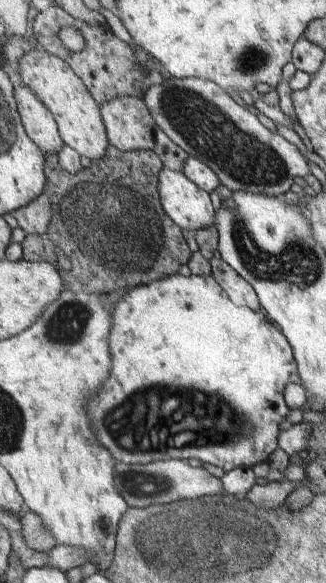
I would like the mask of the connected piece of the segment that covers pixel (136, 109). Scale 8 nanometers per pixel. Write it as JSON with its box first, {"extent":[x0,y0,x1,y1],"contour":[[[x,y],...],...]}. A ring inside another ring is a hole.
{"extent":[100,96,190,172],"contour":[[[117,96],[117,98],[109,100],[109,102],[105,102],[100,108],[105,127],[108,129],[111,145],[120,150],[125,150],[125,152],[151,150],[161,158],[164,167],[171,168],[175,172],[185,170],[185,162],[187,162],[190,155],[161,130],[161,126],[155,122],[155,118],[153,118],[153,114],[145,104],[143,97]]]}

